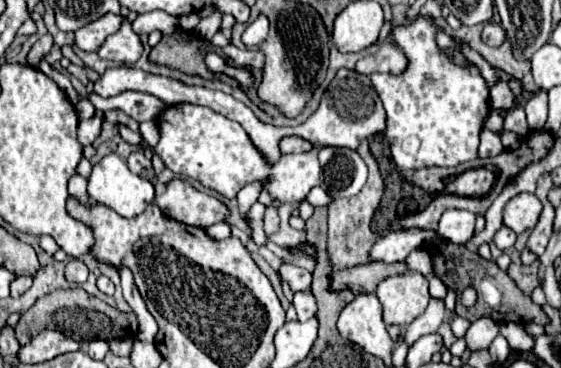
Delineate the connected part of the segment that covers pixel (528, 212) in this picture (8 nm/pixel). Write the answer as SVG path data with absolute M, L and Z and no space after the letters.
M520 193L512 197L504 207L504 225L510 227L516 235L534 229L540 217L542 203L532 193Z

